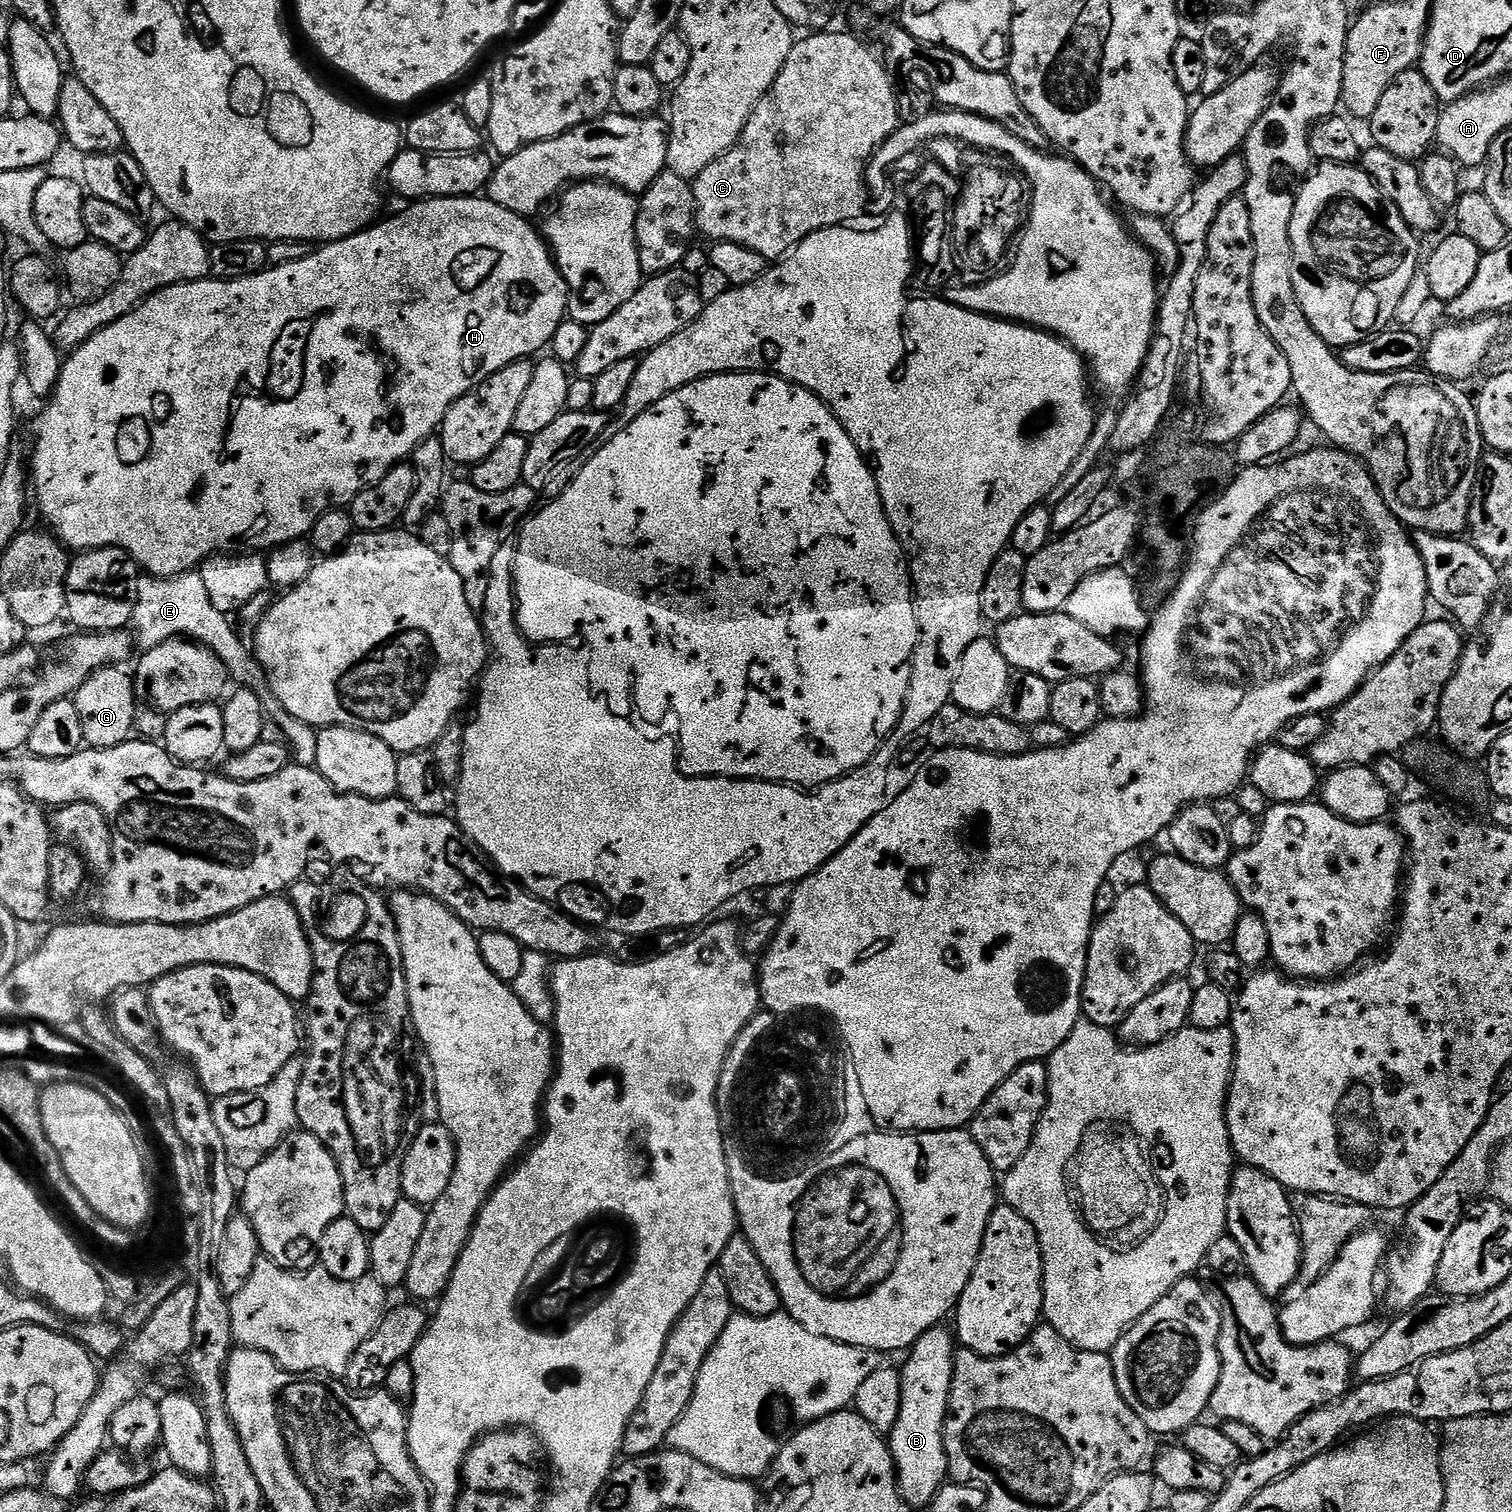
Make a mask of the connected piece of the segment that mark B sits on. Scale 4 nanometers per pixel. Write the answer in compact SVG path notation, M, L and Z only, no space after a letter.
M944 1326L926 1330L922 1338L918 1338L907 1353L908 1361L900 1368L902 1378L902 1404L898 1410L898 1420L894 1422L894 1430L887 1437L889 1448L892 1449L892 1460L896 1464L896 1484L900 1487L900 1498L905 1505L912 1508L927 1509L938 1490L949 1479L948 1459L944 1449L944 1420L948 1417L948 1399L950 1398L950 1382L954 1374L952 1361L958 1348L954 1336Z

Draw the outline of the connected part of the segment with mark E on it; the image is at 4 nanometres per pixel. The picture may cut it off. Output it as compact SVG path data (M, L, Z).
M191 571L173 577L141 575L138 596L132 626L137 645L141 645L141 649L147 650L162 642L179 638L194 640L221 658L229 679L237 687L261 698L270 694L268 676L263 666L258 663L249 645L247 648L236 634L228 622L227 613L211 605L210 594L198 572Z

